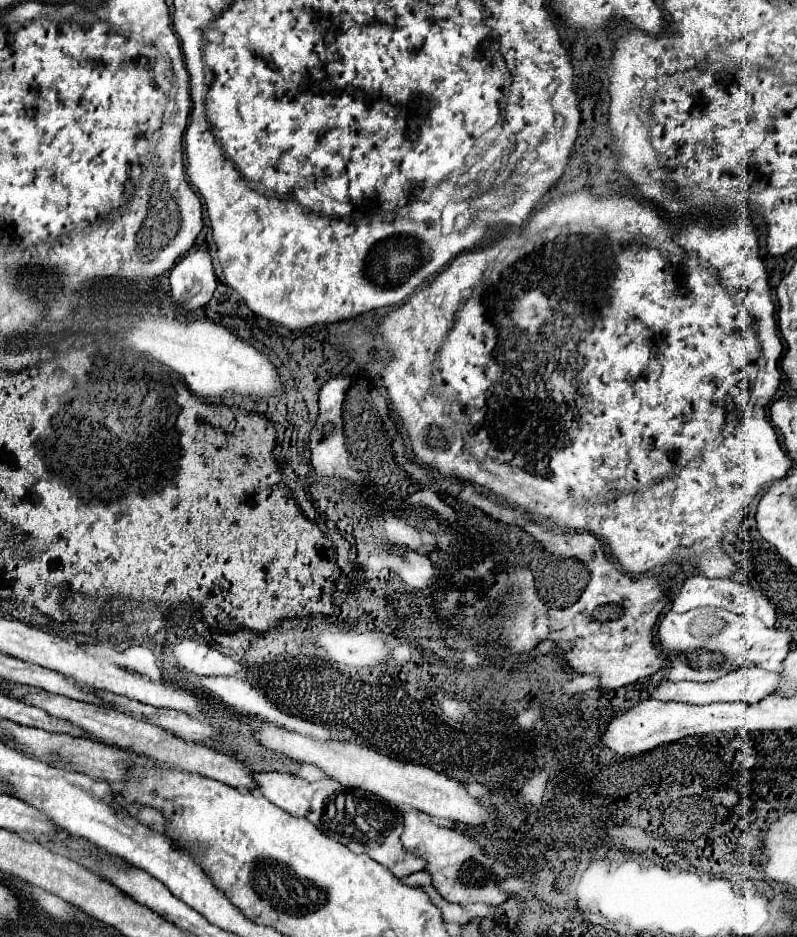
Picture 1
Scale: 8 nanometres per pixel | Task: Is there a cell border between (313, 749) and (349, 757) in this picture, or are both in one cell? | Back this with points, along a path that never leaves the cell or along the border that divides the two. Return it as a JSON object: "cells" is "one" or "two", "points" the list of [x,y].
{"cells":"one","points":[[331,755]]}

